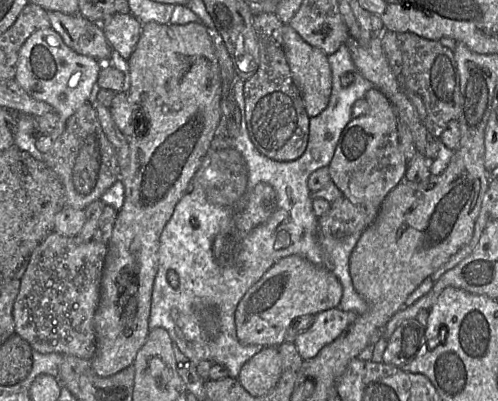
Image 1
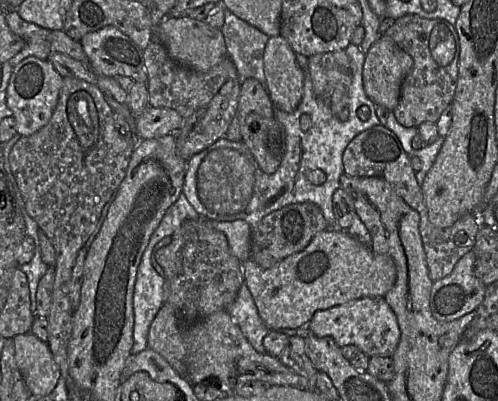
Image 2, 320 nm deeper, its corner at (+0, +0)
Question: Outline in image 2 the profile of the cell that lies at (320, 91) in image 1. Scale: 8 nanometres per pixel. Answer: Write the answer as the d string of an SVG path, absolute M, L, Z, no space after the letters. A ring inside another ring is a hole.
M281 35L270 37L264 52L265 87L276 109L292 113L303 97L305 74L299 66L297 53Z

